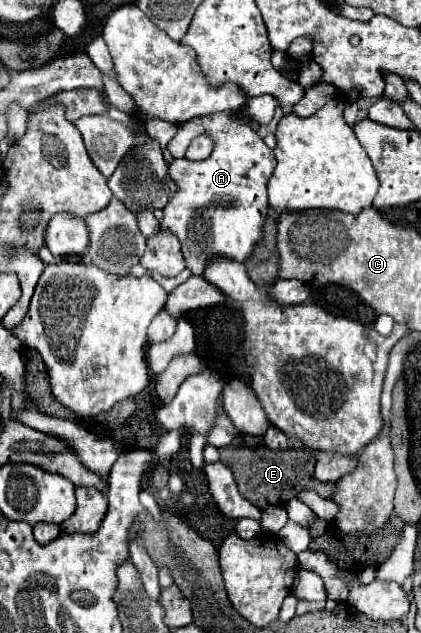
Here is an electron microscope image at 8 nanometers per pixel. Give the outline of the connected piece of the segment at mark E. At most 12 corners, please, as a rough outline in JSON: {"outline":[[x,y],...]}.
{"outline":[[238,435],[218,449],[258,509],[314,491],[314,455]]}

